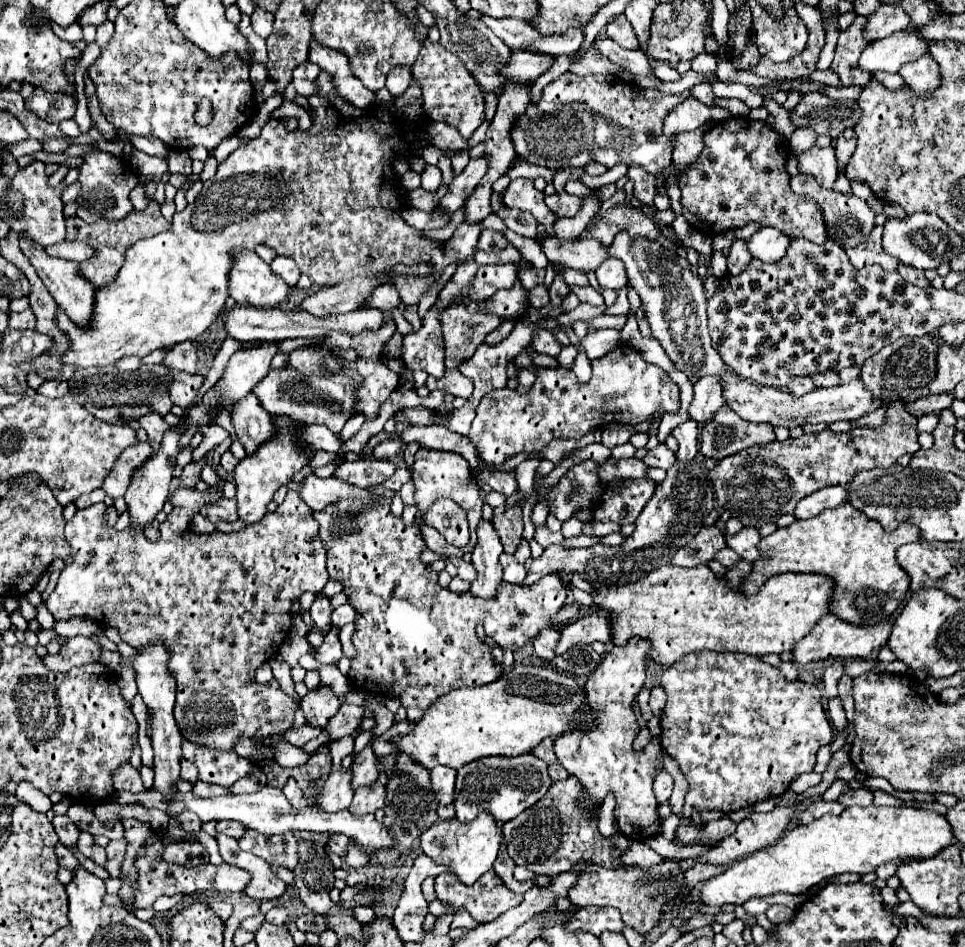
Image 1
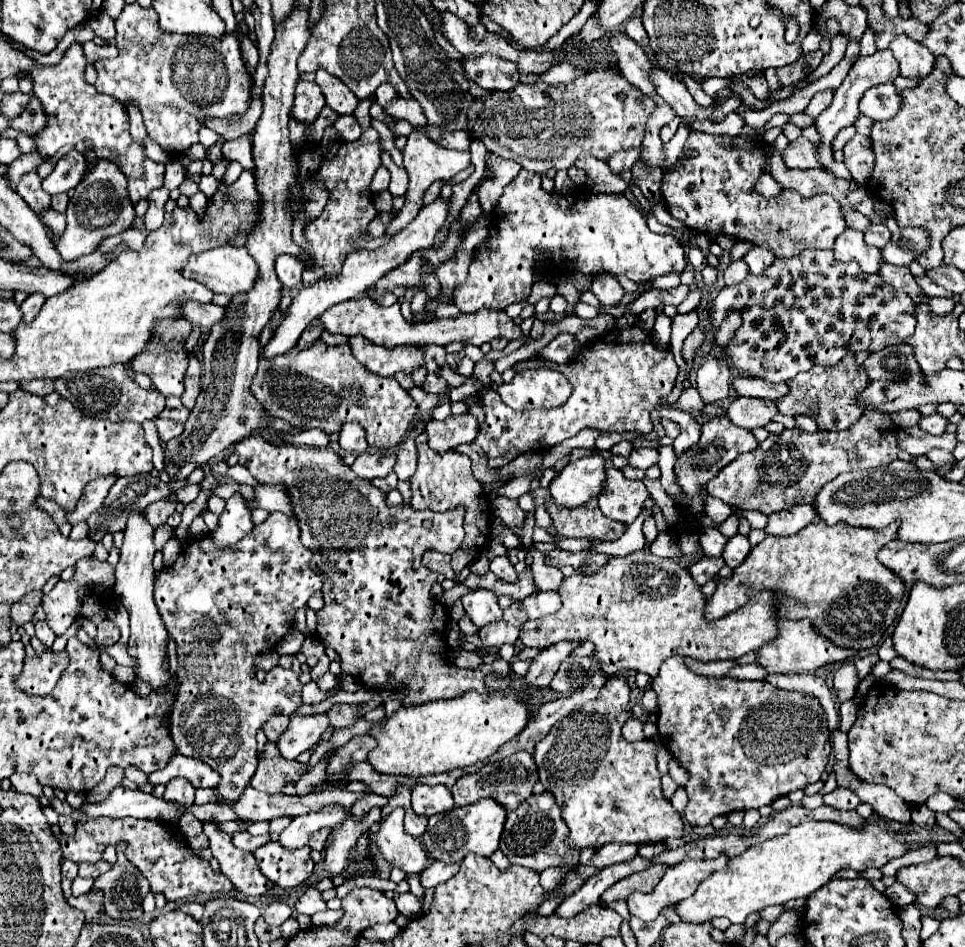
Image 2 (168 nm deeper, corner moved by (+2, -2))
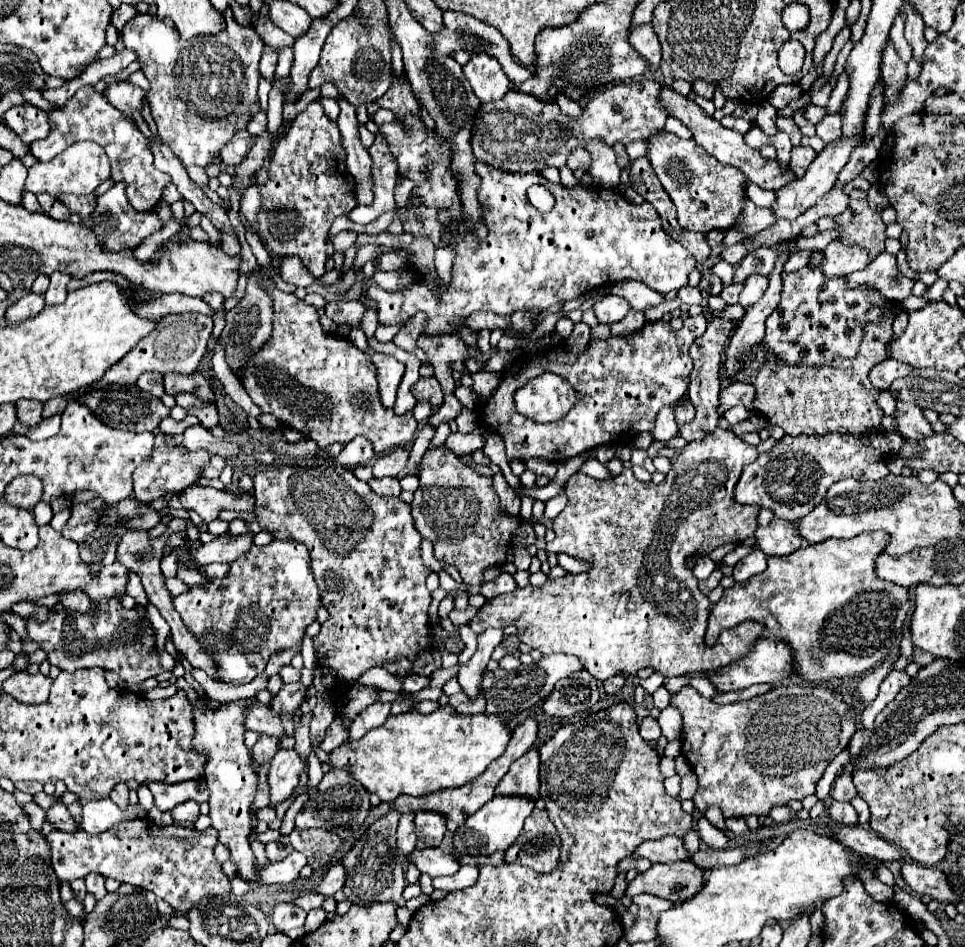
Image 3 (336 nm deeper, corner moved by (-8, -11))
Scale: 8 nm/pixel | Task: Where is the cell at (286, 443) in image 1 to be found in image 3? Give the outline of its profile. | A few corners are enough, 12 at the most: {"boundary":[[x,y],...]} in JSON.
{"boundary":[[251,531],[225,533],[191,549],[199,567],[233,563],[253,547]]}

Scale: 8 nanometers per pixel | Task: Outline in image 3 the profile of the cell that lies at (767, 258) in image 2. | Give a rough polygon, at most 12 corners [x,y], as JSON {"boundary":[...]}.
{"boundary":[[749,275],[741,291],[743,307],[757,303],[769,277]]}

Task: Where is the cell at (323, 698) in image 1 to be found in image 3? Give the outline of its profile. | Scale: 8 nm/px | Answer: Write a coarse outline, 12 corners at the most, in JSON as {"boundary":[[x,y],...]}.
{"boundary":[[279,749],[269,769],[271,807],[295,791],[307,759]]}

